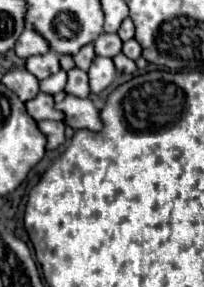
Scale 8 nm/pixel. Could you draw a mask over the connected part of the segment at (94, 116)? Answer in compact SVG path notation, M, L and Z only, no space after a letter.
M68 94L60 104L56 104L56 110L64 114L64 122L74 130L88 128L92 132L98 132L102 128L98 110L88 98L76 98Z

